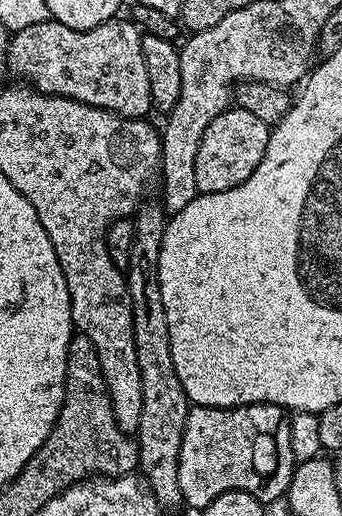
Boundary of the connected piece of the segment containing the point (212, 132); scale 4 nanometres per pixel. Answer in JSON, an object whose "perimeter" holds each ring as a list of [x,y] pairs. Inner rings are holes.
{"perimeter":[[[232,106],[227,111],[217,114],[213,122],[205,130],[205,138],[201,138],[201,146],[197,150],[197,193],[224,192],[233,186],[241,186],[253,170],[265,158],[265,146],[269,146],[271,128],[261,118],[249,114],[249,110]]]}

